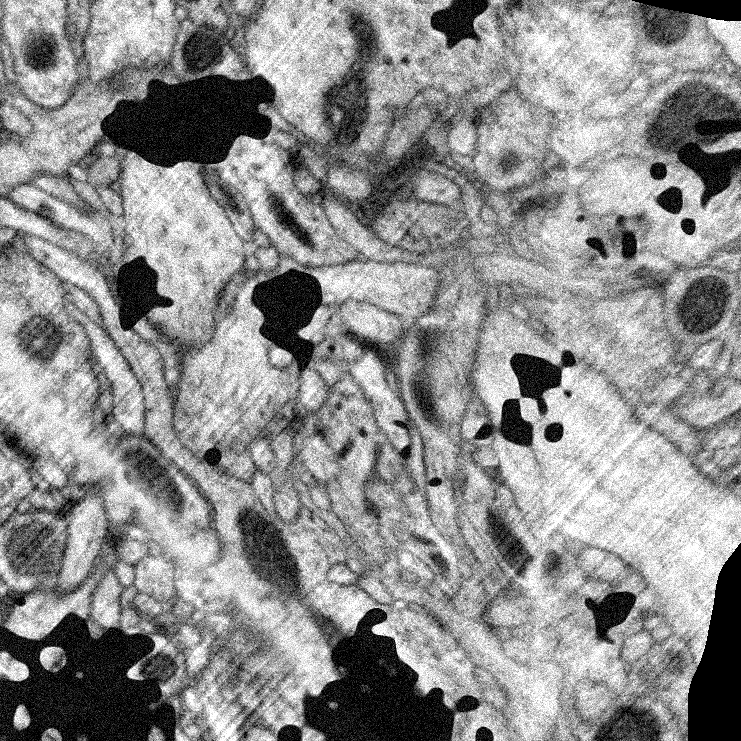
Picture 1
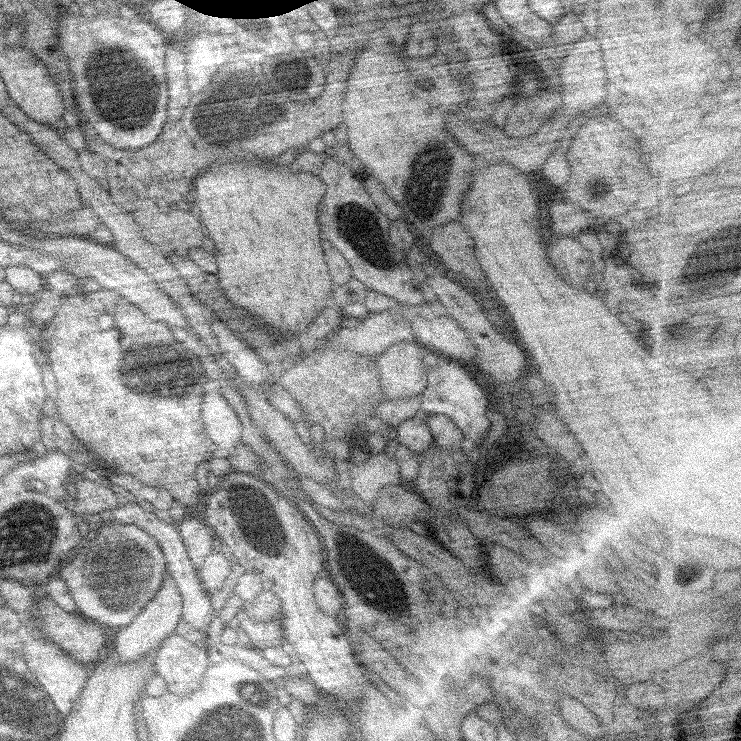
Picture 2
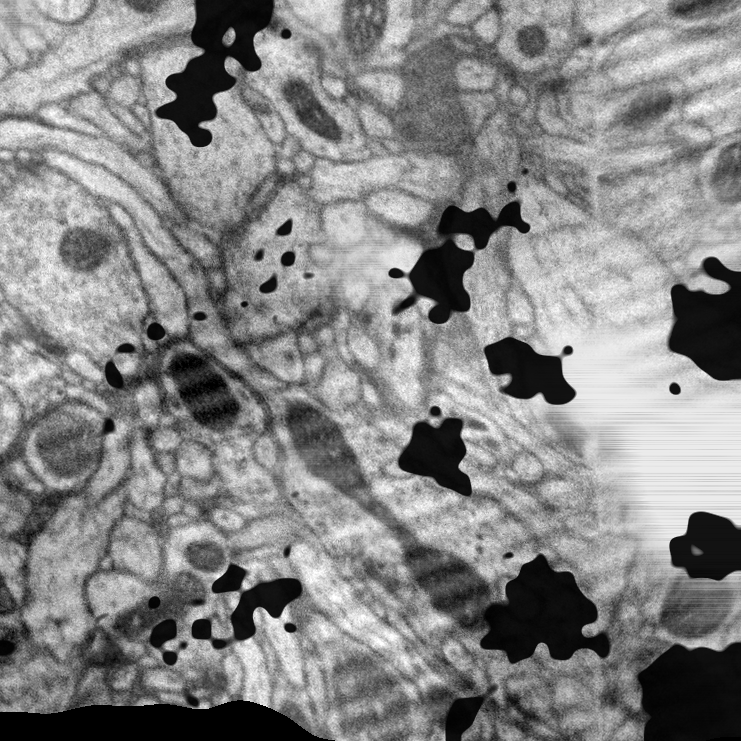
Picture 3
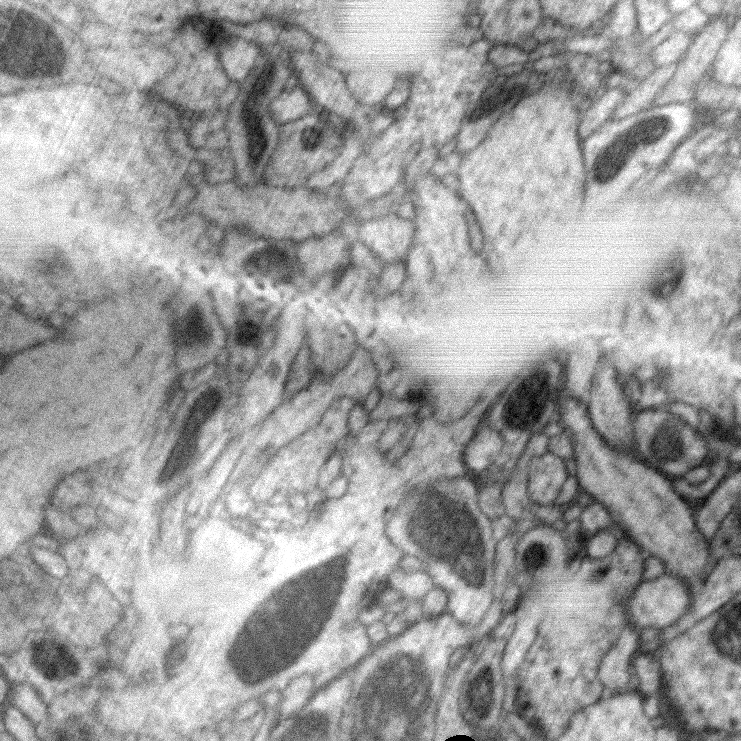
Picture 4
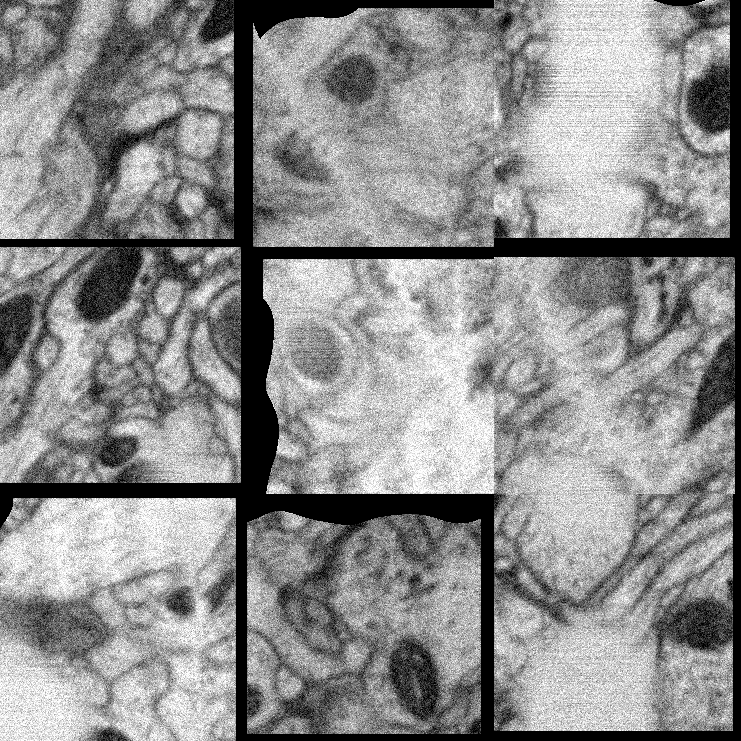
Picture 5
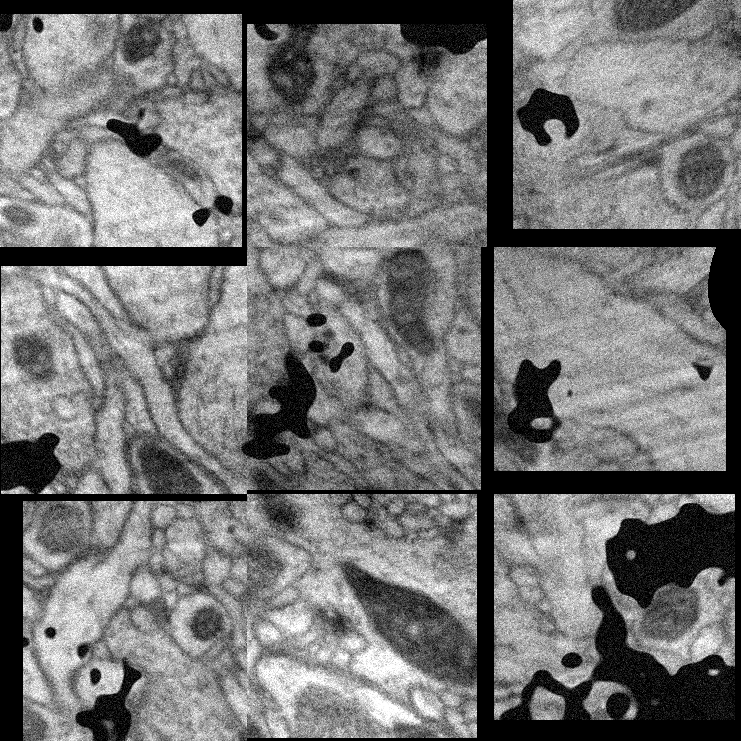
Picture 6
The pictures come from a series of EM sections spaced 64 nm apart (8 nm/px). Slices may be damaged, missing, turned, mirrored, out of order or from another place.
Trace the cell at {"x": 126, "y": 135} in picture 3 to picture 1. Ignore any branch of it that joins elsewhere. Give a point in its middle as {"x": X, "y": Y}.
{"x": 59, "y": 187}

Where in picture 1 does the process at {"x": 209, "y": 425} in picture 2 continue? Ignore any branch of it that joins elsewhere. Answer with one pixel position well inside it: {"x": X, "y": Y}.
{"x": 129, "y": 408}

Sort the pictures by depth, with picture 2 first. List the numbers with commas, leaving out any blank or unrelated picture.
2, 5, 3, 1, 6, 4

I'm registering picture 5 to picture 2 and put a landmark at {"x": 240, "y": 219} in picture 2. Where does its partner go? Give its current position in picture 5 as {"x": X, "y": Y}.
{"x": 607, "y": 226}

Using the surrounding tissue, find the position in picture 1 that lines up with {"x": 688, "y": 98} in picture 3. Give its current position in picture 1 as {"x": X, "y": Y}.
{"x": 658, "y": 230}

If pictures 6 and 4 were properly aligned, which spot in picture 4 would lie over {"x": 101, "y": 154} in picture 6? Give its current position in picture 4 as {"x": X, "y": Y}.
{"x": 560, "y": 81}

